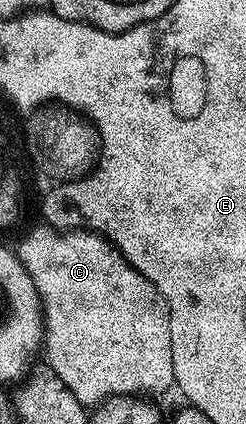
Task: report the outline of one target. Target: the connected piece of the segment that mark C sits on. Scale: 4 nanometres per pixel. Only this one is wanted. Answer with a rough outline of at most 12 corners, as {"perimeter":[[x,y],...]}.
{"perimeter":[[106,237],[16,246],[87,408],[174,386],[170,313]]}

